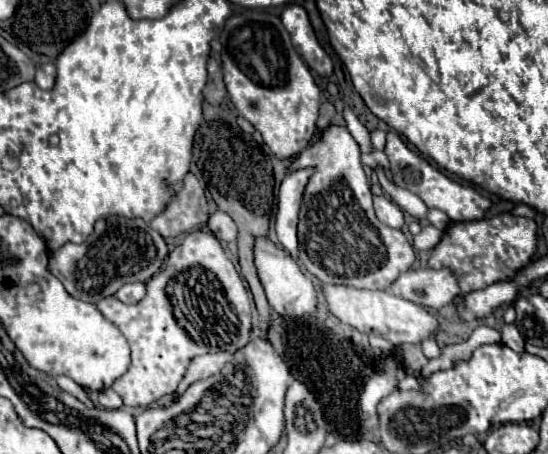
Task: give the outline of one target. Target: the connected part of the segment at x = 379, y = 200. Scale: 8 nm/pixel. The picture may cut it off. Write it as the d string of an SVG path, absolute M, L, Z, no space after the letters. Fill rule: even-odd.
M375 196L373 198L373 204L375 204L375 214L377 218L391 226L391 228L401 228L405 224L405 216L403 216L403 210L387 196Z

